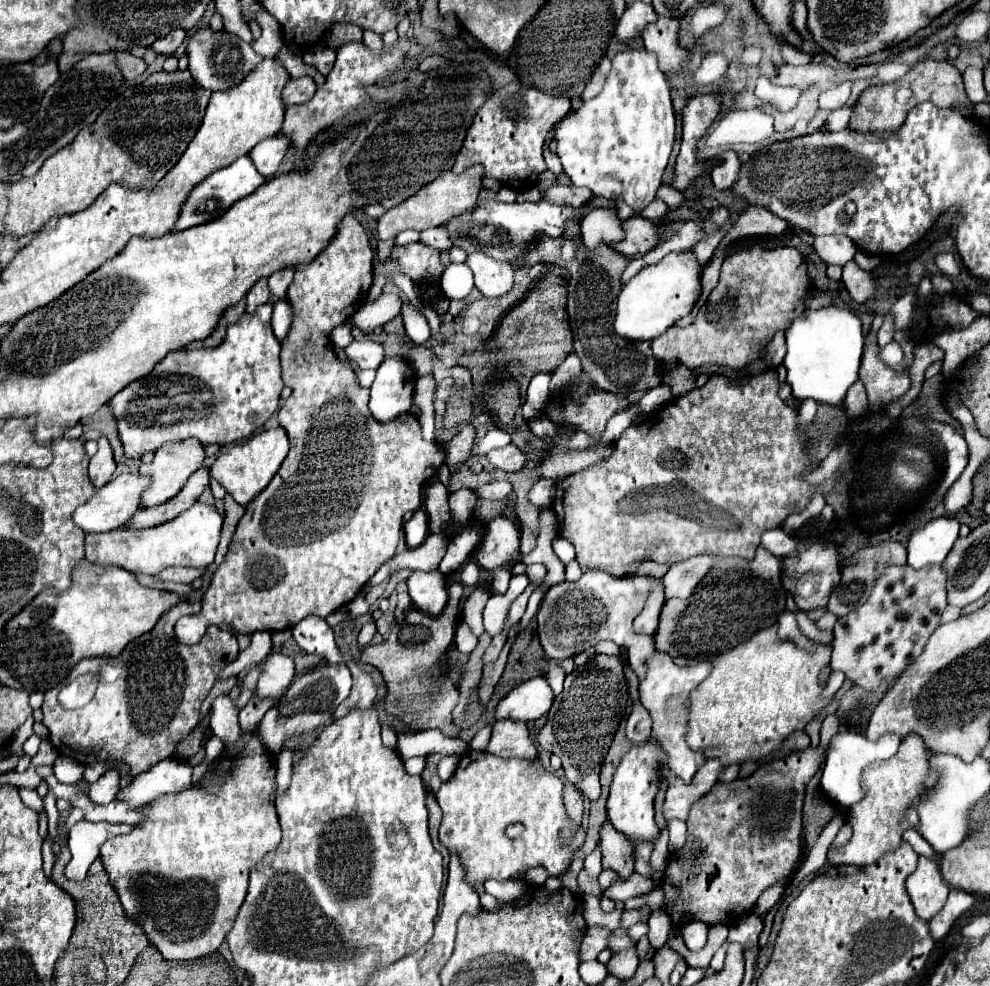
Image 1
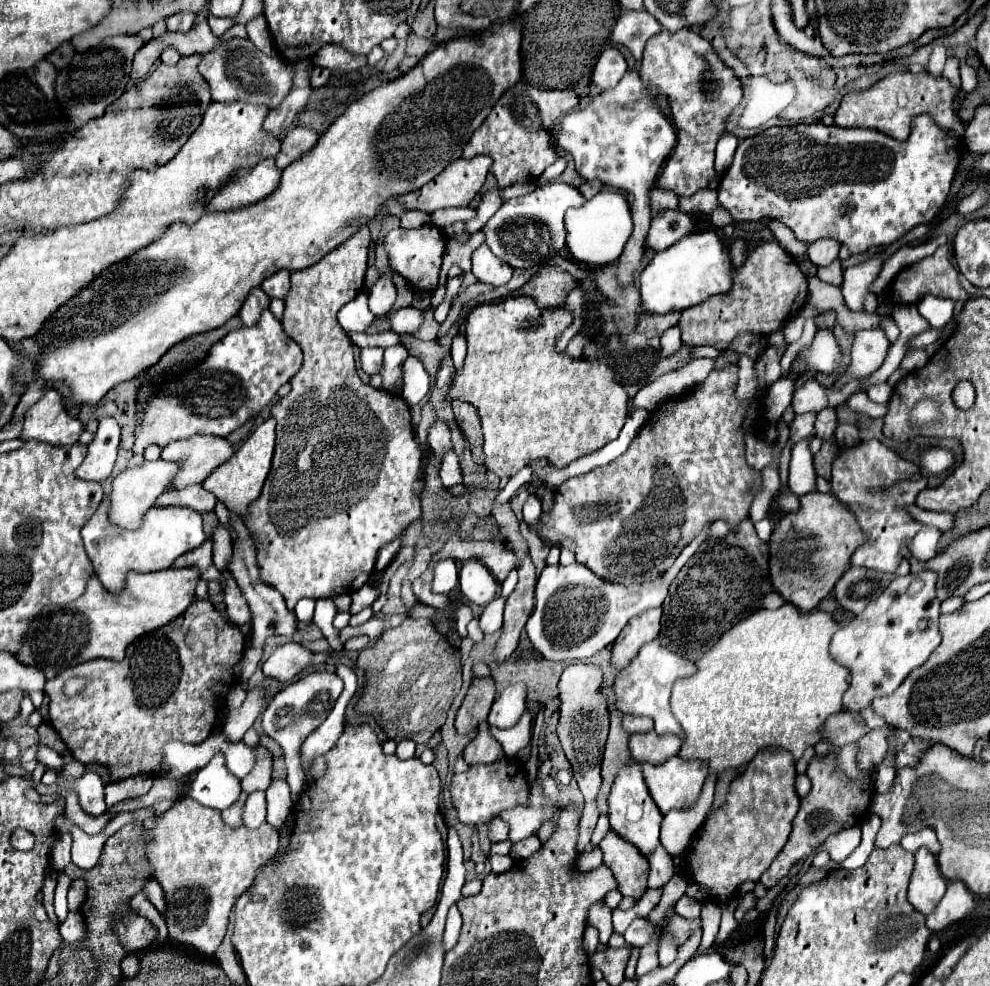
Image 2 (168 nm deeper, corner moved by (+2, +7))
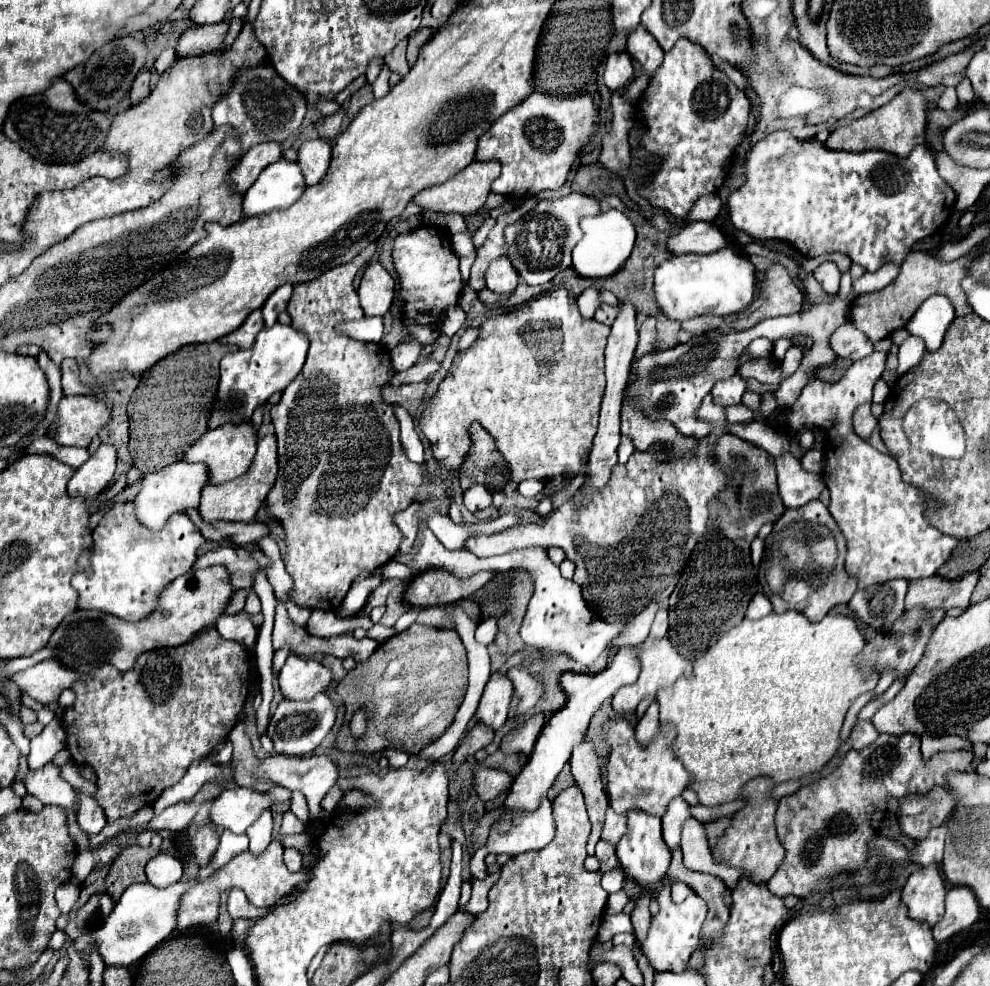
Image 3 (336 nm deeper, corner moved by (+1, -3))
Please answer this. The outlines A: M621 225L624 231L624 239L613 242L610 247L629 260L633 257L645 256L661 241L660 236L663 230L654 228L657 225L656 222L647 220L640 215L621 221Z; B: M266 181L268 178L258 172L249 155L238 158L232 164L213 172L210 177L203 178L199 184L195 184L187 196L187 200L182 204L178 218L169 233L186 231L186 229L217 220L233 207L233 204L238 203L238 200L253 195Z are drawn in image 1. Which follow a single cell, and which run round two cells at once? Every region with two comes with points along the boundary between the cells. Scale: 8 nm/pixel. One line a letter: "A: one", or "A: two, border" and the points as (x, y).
A: one
B: one

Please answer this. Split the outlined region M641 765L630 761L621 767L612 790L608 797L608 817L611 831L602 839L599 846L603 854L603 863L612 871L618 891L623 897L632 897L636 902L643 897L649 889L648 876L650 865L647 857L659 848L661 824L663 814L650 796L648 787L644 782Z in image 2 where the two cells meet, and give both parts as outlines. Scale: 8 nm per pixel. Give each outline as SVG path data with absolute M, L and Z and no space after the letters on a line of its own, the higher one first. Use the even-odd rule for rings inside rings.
M632 760L621 767L621 771L618 772L616 780L612 784L610 796L607 799L607 803L609 803L607 813L611 830L624 838L625 841L628 841L628 843L632 843L647 858L661 844L660 833L663 814L650 796L640 766L640 764Z
M609 831L599 844L603 854L603 863L612 871L618 891L623 897L632 897L636 902L649 889L648 876L650 865L638 849L624 838Z

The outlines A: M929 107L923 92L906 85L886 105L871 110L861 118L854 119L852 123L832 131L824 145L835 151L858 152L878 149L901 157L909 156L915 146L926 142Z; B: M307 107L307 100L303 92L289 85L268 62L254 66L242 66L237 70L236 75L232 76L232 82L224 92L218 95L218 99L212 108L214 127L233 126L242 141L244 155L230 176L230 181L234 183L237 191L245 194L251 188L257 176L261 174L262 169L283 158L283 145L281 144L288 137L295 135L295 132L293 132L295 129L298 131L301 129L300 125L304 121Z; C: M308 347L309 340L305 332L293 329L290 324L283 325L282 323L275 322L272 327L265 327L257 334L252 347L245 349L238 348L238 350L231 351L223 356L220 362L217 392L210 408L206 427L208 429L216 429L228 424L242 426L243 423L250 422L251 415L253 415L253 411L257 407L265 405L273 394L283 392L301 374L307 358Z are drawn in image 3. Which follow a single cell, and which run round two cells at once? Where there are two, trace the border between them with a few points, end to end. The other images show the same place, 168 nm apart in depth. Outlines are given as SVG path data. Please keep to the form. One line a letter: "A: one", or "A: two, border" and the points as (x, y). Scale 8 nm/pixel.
A: one
B: two, border (281, 142), (257, 142), (244, 152)
C: one

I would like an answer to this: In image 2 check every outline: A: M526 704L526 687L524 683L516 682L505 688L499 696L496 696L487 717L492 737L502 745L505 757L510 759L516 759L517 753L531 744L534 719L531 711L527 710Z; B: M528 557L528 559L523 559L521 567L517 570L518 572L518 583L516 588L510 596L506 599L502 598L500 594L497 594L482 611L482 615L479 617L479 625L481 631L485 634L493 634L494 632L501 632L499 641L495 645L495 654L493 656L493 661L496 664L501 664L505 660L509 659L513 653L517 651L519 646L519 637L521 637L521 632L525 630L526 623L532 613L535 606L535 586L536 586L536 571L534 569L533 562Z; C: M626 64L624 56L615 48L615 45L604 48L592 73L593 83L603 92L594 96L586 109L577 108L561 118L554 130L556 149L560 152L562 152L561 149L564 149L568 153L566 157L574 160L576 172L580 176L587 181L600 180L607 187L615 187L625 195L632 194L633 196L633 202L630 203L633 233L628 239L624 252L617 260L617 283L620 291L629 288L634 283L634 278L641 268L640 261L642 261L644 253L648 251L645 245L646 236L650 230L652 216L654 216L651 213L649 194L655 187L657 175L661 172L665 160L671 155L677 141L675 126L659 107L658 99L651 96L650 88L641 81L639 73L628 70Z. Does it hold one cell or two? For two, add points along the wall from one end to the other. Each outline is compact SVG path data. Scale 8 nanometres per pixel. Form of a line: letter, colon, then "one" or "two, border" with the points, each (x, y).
A: two, border (526, 709), (512, 726), (503, 728), (490, 726)
B: two, border (505, 599), (502, 615), (500, 630)
C: two, border (627, 69), (616, 84), (603, 90)

